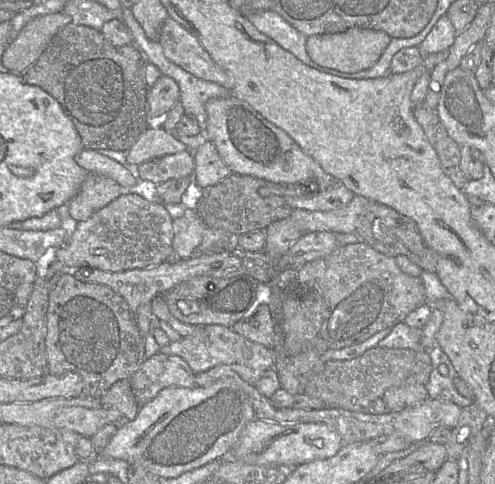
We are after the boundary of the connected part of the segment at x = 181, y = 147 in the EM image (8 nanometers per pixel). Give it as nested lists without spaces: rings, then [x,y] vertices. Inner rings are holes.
[[[161,126],[150,127],[141,134],[129,149],[127,161],[129,164],[138,166],[154,158],[176,154],[185,150],[188,150],[188,147]]]

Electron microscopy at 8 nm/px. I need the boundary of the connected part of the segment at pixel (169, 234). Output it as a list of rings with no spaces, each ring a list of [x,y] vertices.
[[[148,191],[121,194],[90,218],[77,222],[70,240],[56,253],[67,270],[90,266],[108,272],[153,267],[174,256],[173,220],[164,204]]]

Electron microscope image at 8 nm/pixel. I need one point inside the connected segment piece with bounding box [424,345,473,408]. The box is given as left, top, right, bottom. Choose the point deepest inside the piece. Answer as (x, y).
(442, 375)

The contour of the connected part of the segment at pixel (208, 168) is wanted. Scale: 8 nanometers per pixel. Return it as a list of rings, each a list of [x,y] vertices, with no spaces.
[[[206,137],[205,143],[193,155],[195,160],[193,179],[201,189],[216,185],[232,173],[213,142]]]

